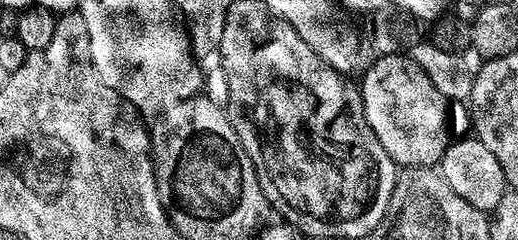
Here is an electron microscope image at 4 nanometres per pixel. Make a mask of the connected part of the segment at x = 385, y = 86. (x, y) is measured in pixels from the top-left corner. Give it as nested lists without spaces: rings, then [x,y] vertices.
[[[394,53],[384,57],[376,56],[368,64],[365,72],[362,74],[361,92],[363,95],[363,114],[373,131],[377,135],[377,143],[385,147],[385,151],[395,161],[399,167],[435,167],[443,158],[443,152],[446,151],[449,144],[447,137],[447,108],[449,102],[447,98],[433,87],[429,80],[429,75],[413,63],[413,59],[407,53]]]

